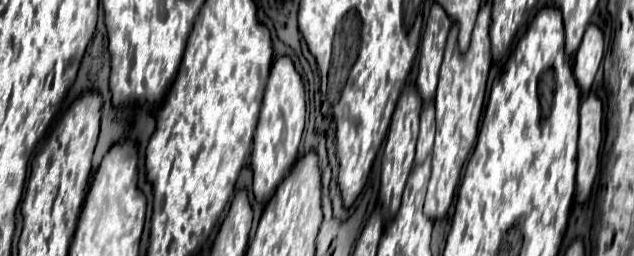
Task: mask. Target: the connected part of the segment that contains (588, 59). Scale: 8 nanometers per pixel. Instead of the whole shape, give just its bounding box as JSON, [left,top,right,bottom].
[574,24,604,94]

